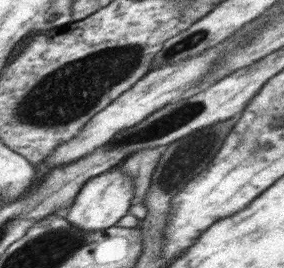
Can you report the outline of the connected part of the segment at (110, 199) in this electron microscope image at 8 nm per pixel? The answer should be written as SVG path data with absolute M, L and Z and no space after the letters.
M122 165L95 176L77 194L73 206L71 206L66 217L76 228L85 230L86 233L94 233L95 230L106 230L116 226L126 214L130 212L130 205L136 194L136 185L128 175L122 173Z

